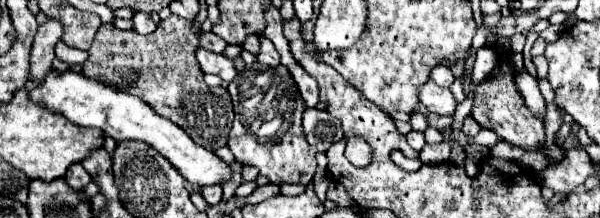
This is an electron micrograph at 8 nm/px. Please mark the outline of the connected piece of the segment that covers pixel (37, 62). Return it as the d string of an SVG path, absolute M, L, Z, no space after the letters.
M48 20L42 28L38 28L32 54L30 54L30 78L44 78L44 74L50 70L54 60L54 46L62 36L62 24L56 20Z

